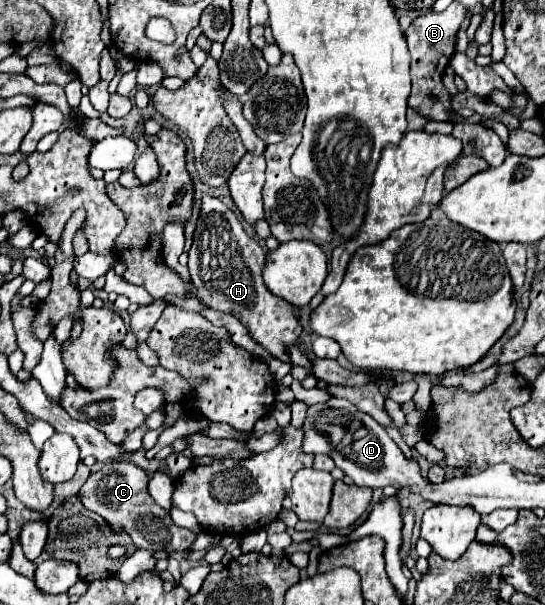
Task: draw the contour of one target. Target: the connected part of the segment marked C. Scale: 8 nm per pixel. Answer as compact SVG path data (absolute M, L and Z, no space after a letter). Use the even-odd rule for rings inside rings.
M109 463L103 469L91 473L91 477L81 485L77 497L81 499L83 507L101 515L111 529L117 533L127 533L139 549L167 553L187 551L197 537L193 531L177 527L169 513L153 501L147 491L145 471L133 463Z

